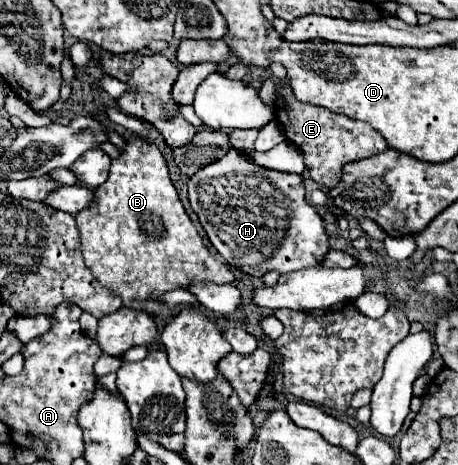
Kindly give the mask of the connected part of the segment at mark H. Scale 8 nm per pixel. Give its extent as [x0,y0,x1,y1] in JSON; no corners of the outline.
[188,149,330,277]

